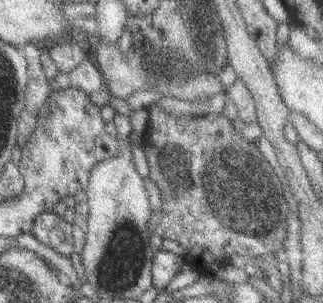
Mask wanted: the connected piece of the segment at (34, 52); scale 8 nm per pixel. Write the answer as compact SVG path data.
M27 43L21 52L28 62L28 83L23 109L38 116L41 107L45 106L50 96L49 79L44 75L40 61L41 50L36 45Z

